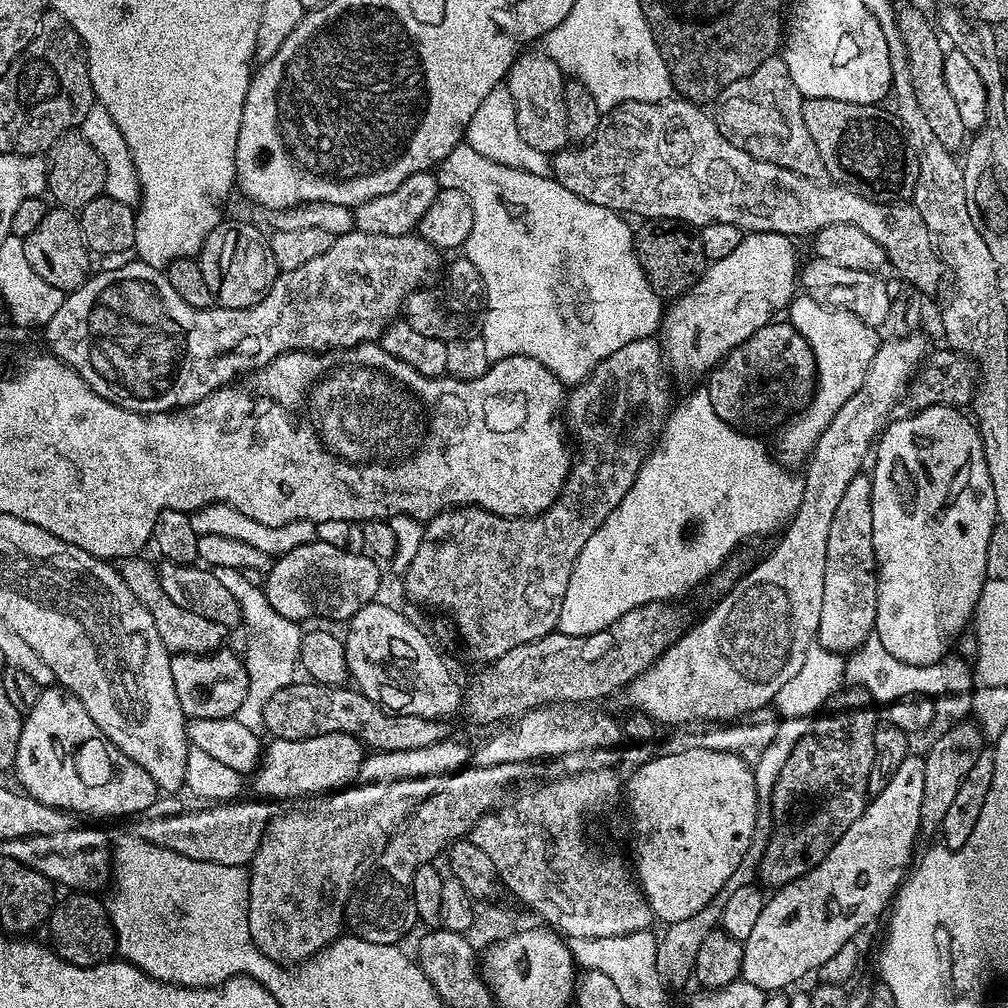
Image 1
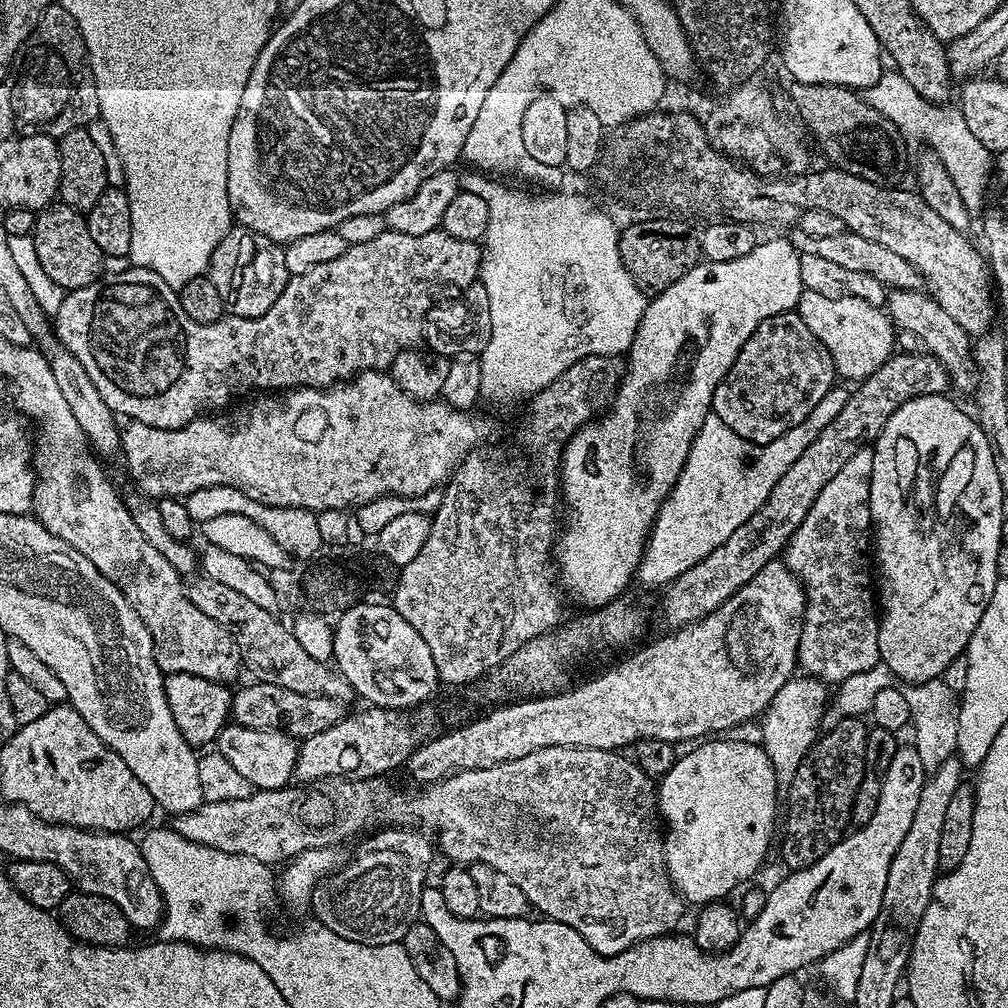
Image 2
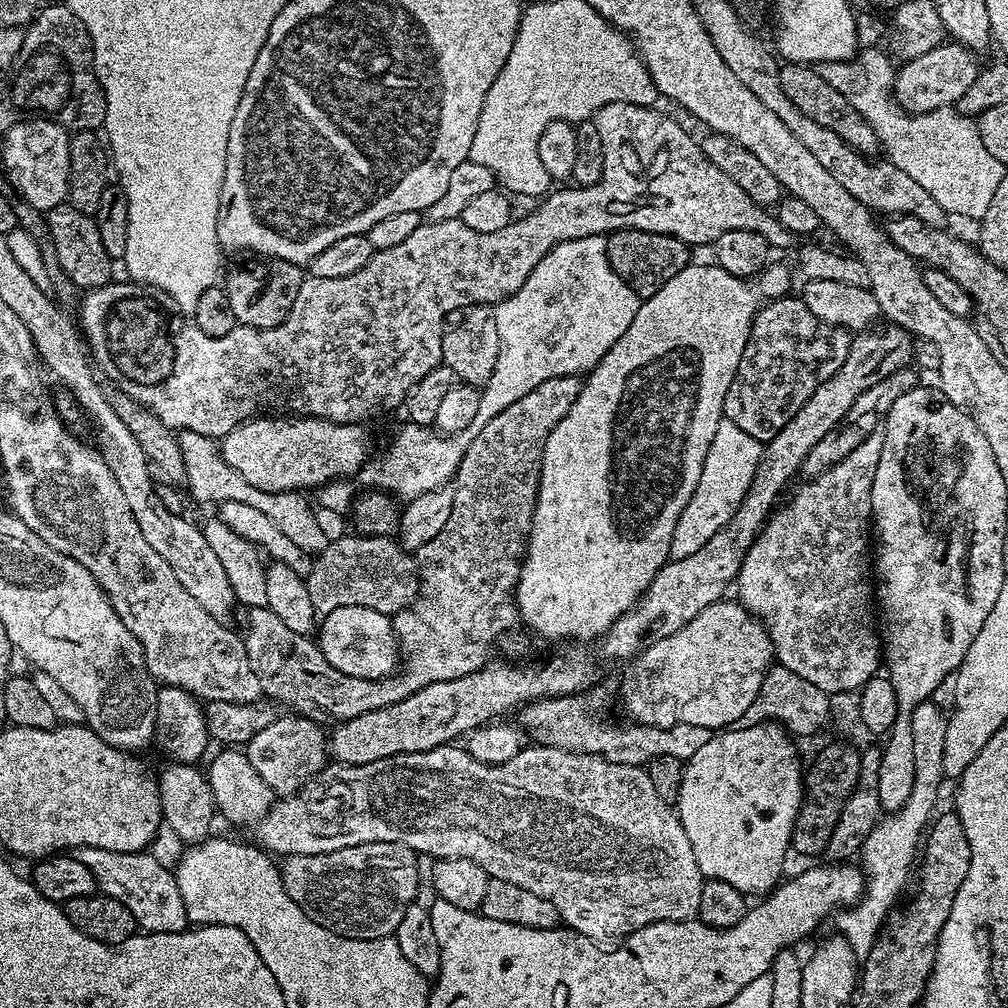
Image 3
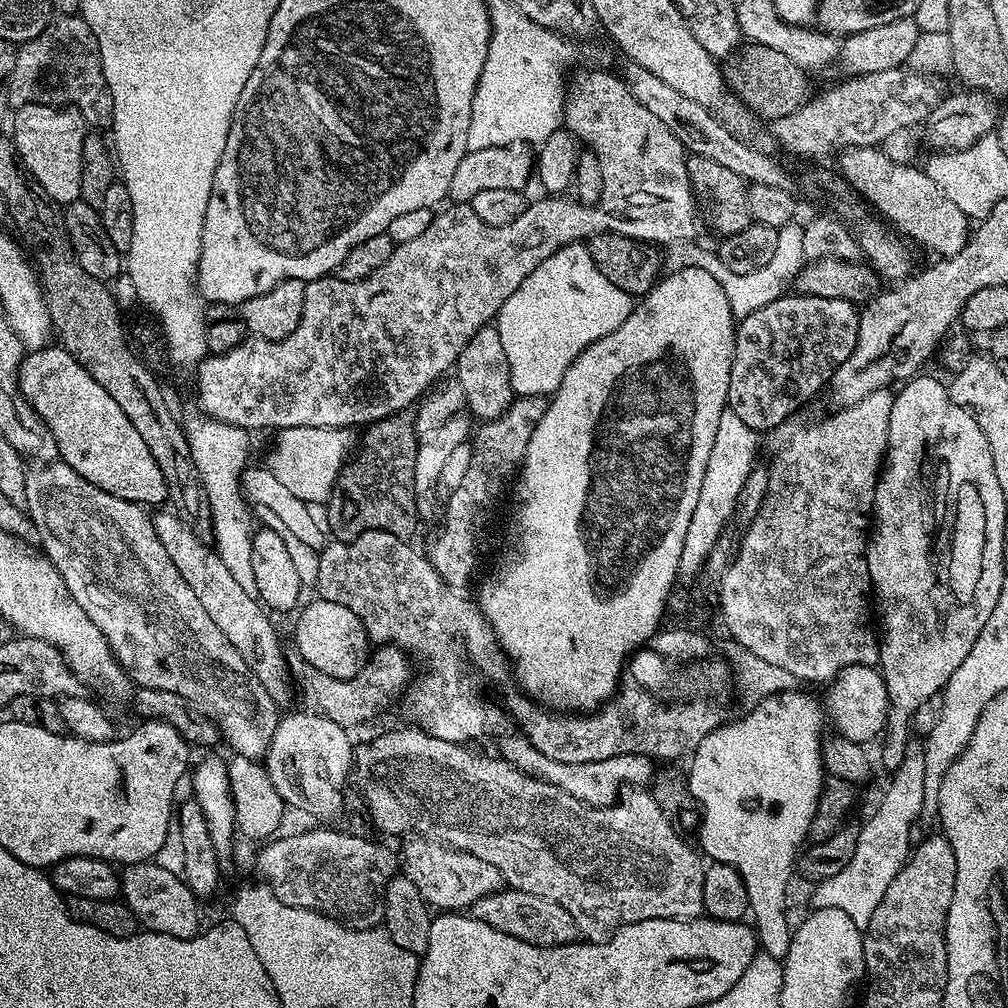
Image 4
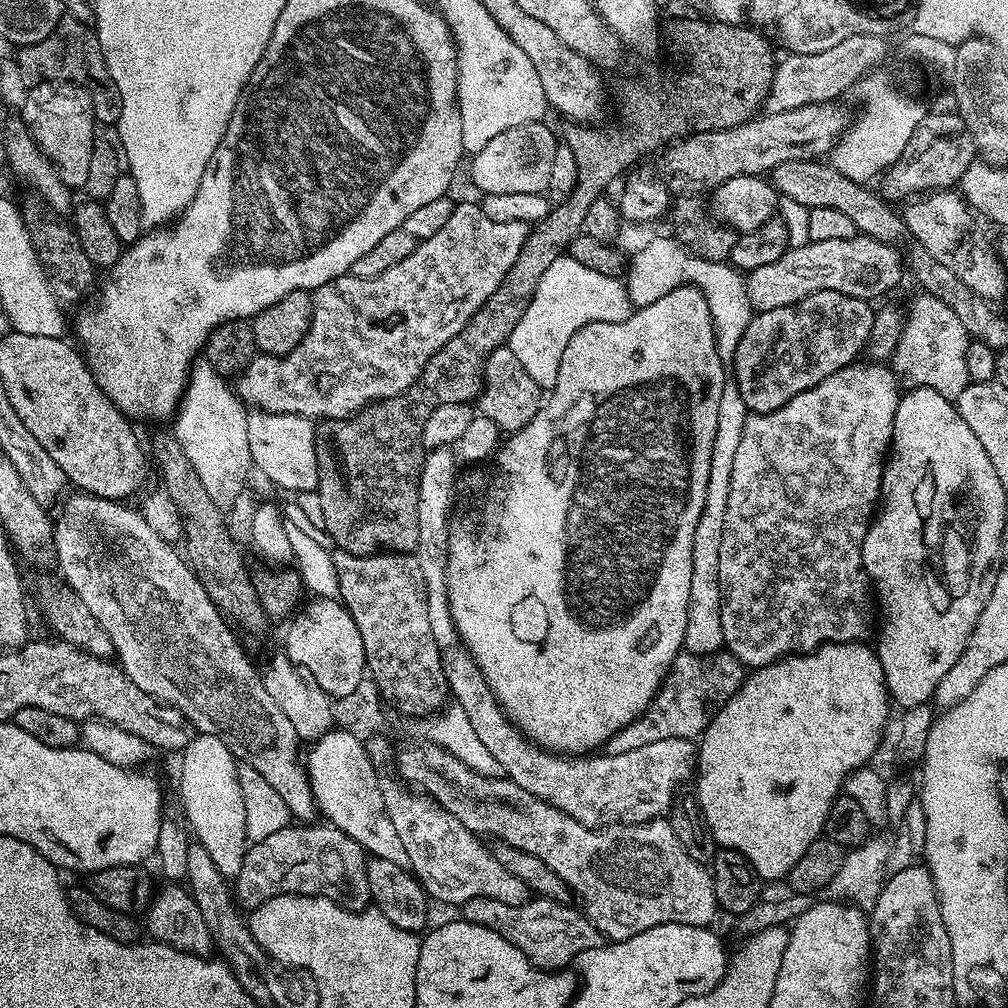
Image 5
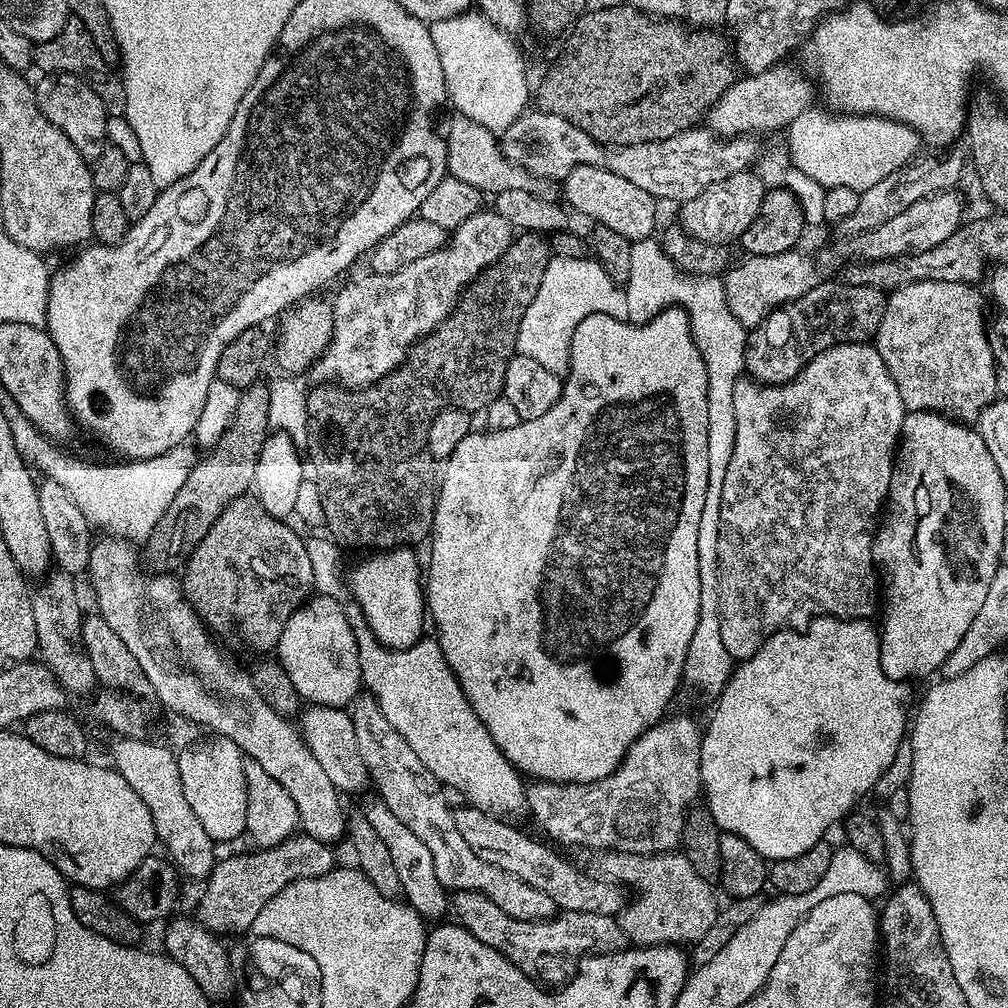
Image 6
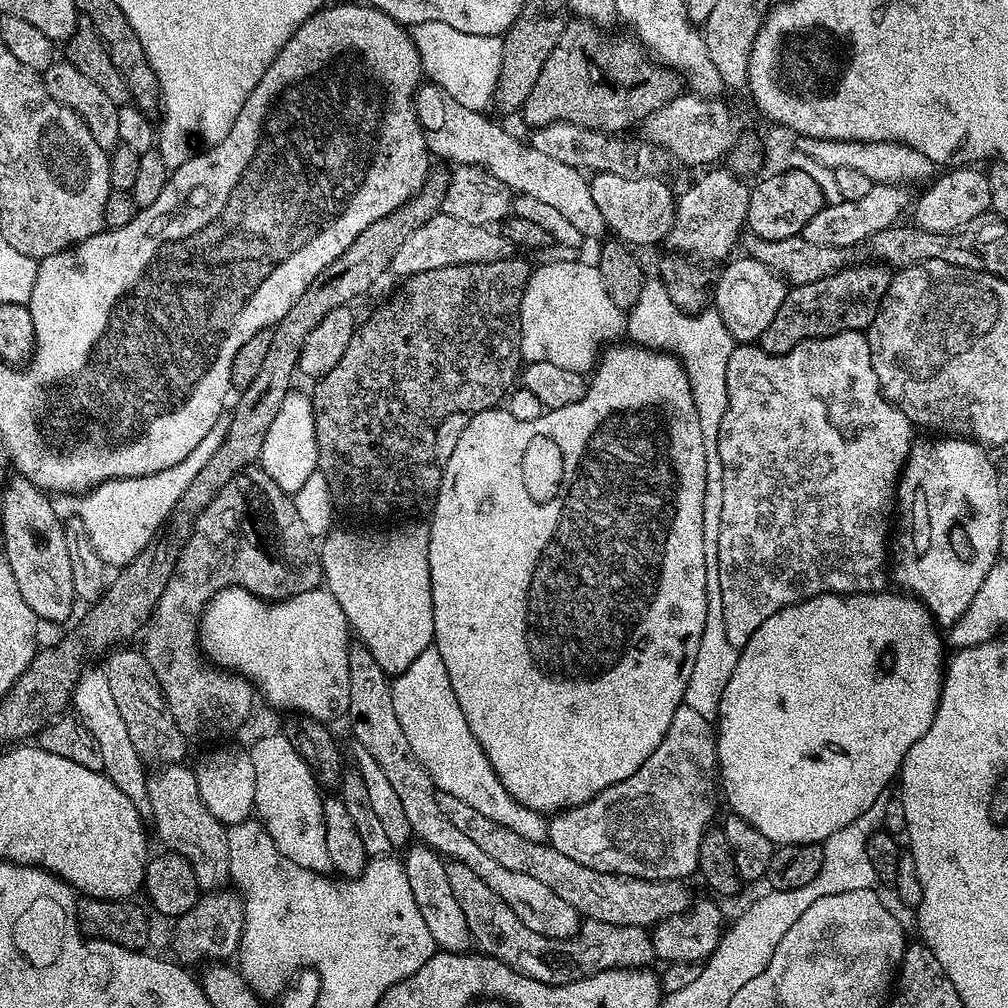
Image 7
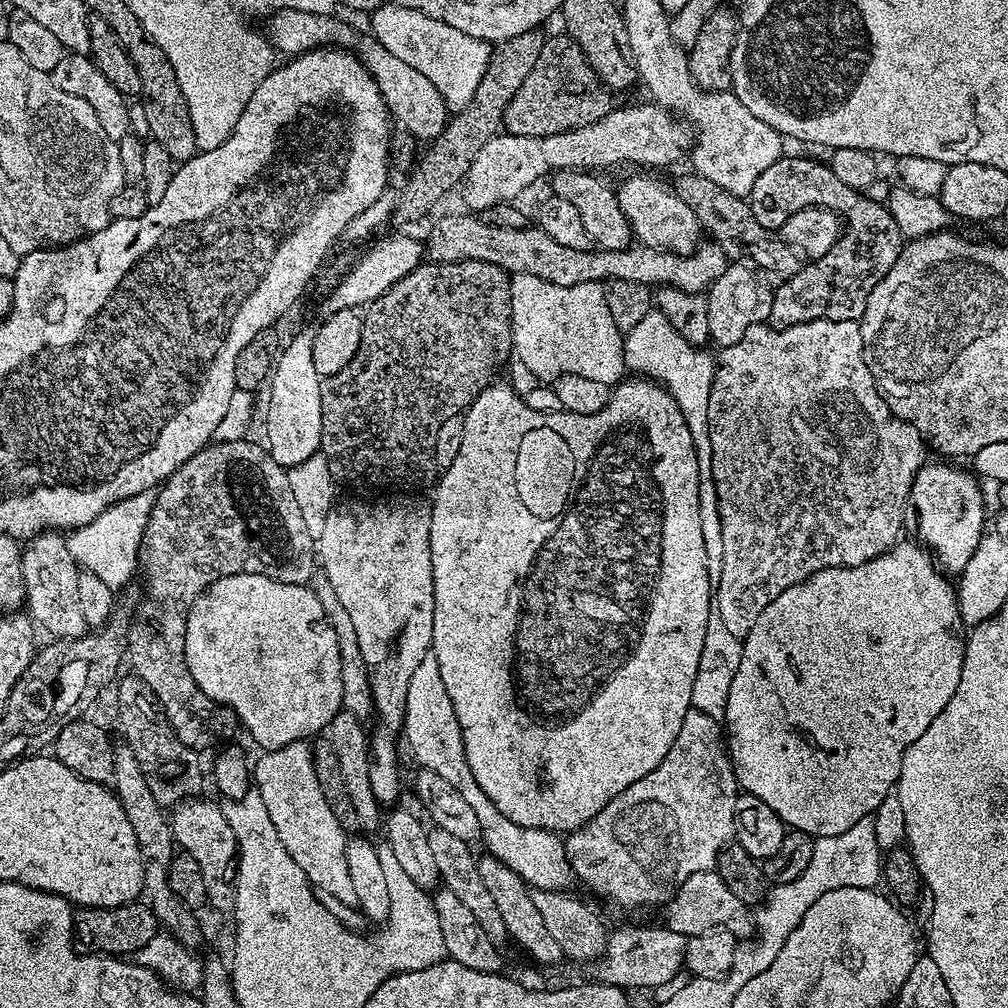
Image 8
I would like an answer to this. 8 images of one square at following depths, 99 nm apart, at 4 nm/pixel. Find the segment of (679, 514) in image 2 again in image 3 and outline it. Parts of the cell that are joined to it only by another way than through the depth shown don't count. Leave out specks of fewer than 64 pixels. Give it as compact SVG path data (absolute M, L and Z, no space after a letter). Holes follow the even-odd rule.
M723 419L718 426L718 434L714 434L714 442L710 442L710 450L706 454L706 462L702 466L702 476L690 502L682 510L672 534L671 559L686 558L686 554L694 554L694 550L702 550L718 530L730 522L734 510L746 498L750 490L750 482L754 478L754 470L758 470L758 462L762 455L761 441L750 438L734 422Z

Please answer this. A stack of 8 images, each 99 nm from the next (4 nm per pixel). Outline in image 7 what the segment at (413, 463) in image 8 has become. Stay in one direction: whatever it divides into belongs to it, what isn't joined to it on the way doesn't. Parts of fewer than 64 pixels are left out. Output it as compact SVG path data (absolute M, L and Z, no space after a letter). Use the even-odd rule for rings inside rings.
M519 254L504 257L503 260L495 260L494 262L486 262L485 264L455 264L454 266L446 266L438 270L426 270L422 274L414 274L407 277L403 281L404 289L389 302L385 308L380 308L368 321L361 323L356 329L356 333L352 336L350 346L346 346L346 354L342 354L342 359L338 361L338 366L334 366L334 370L330 370L326 375L319 377L315 381L316 384L310 391L310 399L312 401L312 413L314 414L314 426L316 427L316 445L318 446L318 458L316 466L318 471L325 476L326 485L329 487L329 494L332 496L333 505L341 512L349 512L352 516L373 516L376 520L384 520L387 516L400 516L396 518L408 518L411 512L427 513L436 505L436 495L440 489L441 469L438 467L438 461L434 454L434 434L438 430L438 426L442 422L442 418L450 418L450 414L458 414L459 412L485 412L488 408L497 407L513 391L514 385L517 383L518 377L522 372L522 357L520 354L520 303L524 297L524 291L528 285L528 279L532 273L533 265L527 264Z

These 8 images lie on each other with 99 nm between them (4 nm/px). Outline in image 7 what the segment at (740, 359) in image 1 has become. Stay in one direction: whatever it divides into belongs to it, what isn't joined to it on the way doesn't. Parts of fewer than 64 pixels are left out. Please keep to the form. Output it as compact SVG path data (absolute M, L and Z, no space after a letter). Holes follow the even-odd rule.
M865 262L844 268L813 284L793 287L786 294L778 314L774 314L774 322L770 322L770 326L766 326L761 334L759 347L772 356L781 356L794 350L794 346L803 340L867 329L878 314L884 297L888 295L893 275L893 269L886 264Z

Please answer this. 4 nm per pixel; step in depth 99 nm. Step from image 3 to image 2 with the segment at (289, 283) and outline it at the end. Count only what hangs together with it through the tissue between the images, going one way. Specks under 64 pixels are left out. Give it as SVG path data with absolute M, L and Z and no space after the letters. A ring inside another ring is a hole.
M233 226L218 242L208 263L206 275L212 279L218 294L222 294L224 311L230 316L258 318L278 302L278 294L289 282L286 254L281 245L249 228Z

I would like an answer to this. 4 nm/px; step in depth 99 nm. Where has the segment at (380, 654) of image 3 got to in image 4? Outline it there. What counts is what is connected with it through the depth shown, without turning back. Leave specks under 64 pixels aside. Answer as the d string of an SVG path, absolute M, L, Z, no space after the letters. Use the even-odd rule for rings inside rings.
M319 598L313 600L313 604L303 605L304 613L296 628L296 636L300 639L296 644L299 657L310 662L314 670L330 674L330 678L354 678L370 659L367 626L358 618L358 614L354 614L354 610L346 610L346 606L338 602Z

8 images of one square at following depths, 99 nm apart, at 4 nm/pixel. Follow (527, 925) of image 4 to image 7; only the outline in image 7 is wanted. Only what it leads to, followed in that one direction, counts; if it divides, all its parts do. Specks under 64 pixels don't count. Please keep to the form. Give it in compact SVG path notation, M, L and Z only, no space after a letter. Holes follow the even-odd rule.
M457 860L446 863L446 879L450 881L450 890L458 906L462 906L466 926L472 935L471 943L475 947L477 944L483 955L493 956L543 984L567 984L572 977L592 976L611 968L648 968L654 960L651 935L638 926L614 926L614 922L585 919L571 940L546 938L526 930L526 926L518 922L514 910L510 910L510 906L470 870L470 866Z

